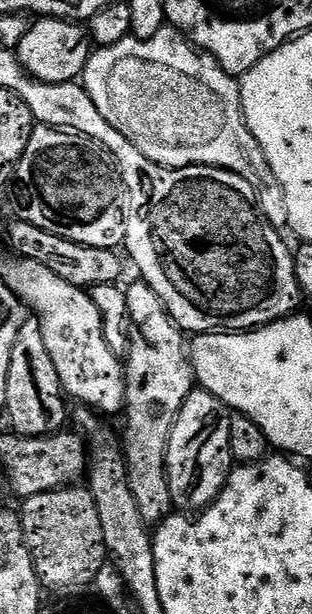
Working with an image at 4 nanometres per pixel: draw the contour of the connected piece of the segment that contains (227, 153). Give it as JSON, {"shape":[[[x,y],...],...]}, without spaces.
{"shape":[[[164,26],[151,38],[139,40],[129,35],[113,46],[95,48],[83,67],[81,83],[89,98],[93,98],[93,106],[101,110],[105,122],[125,134],[125,138],[145,154],[145,158],[163,168],[209,166],[229,170],[255,188],[257,207],[263,219],[280,230],[287,228],[285,190],[281,190],[257,138],[253,138],[245,122],[239,80],[230,76],[212,56],[196,48],[176,28]]]}

